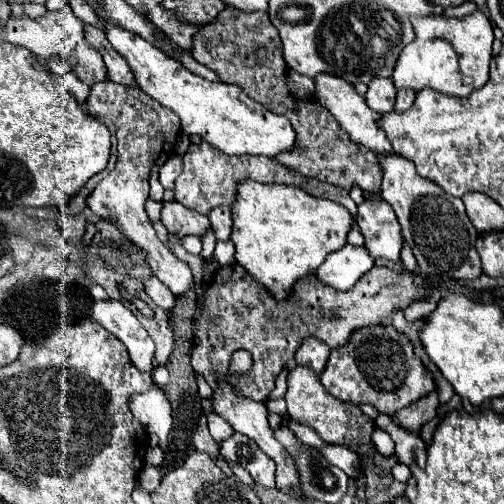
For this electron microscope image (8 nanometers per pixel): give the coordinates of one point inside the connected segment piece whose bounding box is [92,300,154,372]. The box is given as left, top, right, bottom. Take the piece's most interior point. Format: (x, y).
(120, 321)

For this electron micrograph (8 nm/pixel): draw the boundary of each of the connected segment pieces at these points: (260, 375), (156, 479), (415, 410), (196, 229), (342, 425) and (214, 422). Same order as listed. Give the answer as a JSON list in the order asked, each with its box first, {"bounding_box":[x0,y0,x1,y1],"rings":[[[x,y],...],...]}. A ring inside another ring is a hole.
[{"bounding_box":[192,264,430,402],"rings":[[[240,264],[224,266],[214,276],[210,290],[204,294],[204,306],[200,308],[202,316],[196,324],[196,344],[192,348],[194,372],[202,374],[210,386],[214,386],[218,378],[224,378],[228,384],[232,384],[244,396],[258,400],[258,402],[266,402],[266,398],[274,390],[276,376],[282,372],[286,362],[294,358],[296,350],[300,348],[300,344],[306,336],[316,336],[322,342],[326,342],[330,348],[340,348],[342,344],[346,344],[348,336],[362,326],[390,324],[390,316],[394,314],[394,310],[398,310],[398,308],[404,310],[406,306],[410,306],[414,300],[418,300],[424,294],[424,290],[428,286],[430,284],[420,274],[412,274],[412,272],[398,274],[398,272],[392,272],[388,268],[374,266],[374,270],[366,272],[366,276],[362,276],[362,280],[358,280],[358,284],[354,284],[348,292],[340,292],[340,290],[320,282],[314,274],[308,274],[308,276],[302,276],[300,280],[296,280],[296,284],[294,284],[294,288],[286,300],[276,300]],[[208,314],[214,316],[212,324],[208,324]],[[236,350],[250,352],[252,368],[246,374],[228,376],[230,374],[230,360],[232,360],[232,354]]]},{"bounding_box":[139,464,162,493],"rings":[[[145,464],[139,472],[139,484],[148,490],[149,493],[154,492],[158,488],[162,479],[161,471],[152,465]]]},{"bounding_box":[396,388,438,434],"rings":[[[434,388],[434,392],[430,392],[430,396],[410,404],[410,408],[402,408],[402,412],[396,414],[396,420],[404,430],[418,434],[422,424],[436,416],[436,408],[438,408],[438,392]]]},{"bounding_box":[160,202,210,238],"rings":[[[164,202],[160,220],[168,232],[178,238],[184,238],[188,234],[204,236],[210,230],[210,220],[204,214],[198,214],[196,210],[190,210],[178,202]]]},{"bounding_box":[286,366,374,456],"rings":[[[296,366],[290,374],[288,374],[288,392],[286,392],[286,402],[288,402],[288,414],[302,422],[312,426],[318,436],[328,442],[328,444],[340,444],[340,446],[348,446],[350,450],[368,456],[374,450],[374,444],[370,440],[372,432],[374,432],[374,420],[368,418],[358,406],[354,406],[352,402],[342,402],[338,398],[332,398],[320,384],[318,374],[312,368],[306,366]]]},{"bounding_box":[206,413,235,443],"rings":[[[216,413],[206,415],[208,420],[208,428],[214,440],[221,443],[226,438],[229,438],[235,431],[223,418]]]}]

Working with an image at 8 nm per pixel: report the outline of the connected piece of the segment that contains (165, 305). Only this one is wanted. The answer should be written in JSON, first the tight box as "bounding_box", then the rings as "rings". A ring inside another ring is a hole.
{"bounding_box":[144,276,176,314],"rings":[[[156,276],[148,278],[146,284],[144,284],[144,288],[146,288],[146,294],[148,294],[162,310],[166,310],[166,314],[172,312],[172,308],[174,308],[174,304],[176,304],[176,296],[170,292],[170,288],[166,288]]]}

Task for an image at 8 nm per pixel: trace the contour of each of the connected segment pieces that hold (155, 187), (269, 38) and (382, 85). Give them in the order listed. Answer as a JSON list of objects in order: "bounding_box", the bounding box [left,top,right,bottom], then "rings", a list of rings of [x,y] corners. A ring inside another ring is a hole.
[{"bounding_box":[150,166,164,202],"rings":[[[154,166],[152,172],[150,172],[150,198],[162,202],[162,194],[164,194],[164,188],[158,180],[158,166]]]},{"bounding_box":[192,6,382,194],"rings":[[[226,6],[206,28],[202,28],[202,32],[196,34],[194,38],[194,48],[192,48],[192,56],[196,62],[208,66],[210,70],[214,70],[218,74],[218,78],[226,84],[236,84],[236,86],[242,86],[242,90],[256,102],[264,104],[268,110],[272,112],[278,112],[278,114],[284,114],[290,122],[292,122],[292,128],[296,130],[296,150],[292,152],[284,152],[278,156],[278,162],[286,164],[288,168],[294,168],[296,172],[300,172],[302,176],[308,176],[308,178],[318,178],[318,180],[324,180],[324,182],[330,182],[330,184],[336,184],[336,186],[342,186],[346,190],[350,190],[350,186],[358,186],[364,194],[378,194],[380,192],[380,182],[382,182],[382,170],[378,166],[378,158],[376,154],[368,154],[366,148],[362,148],[360,144],[354,144],[350,140],[350,136],[346,136],[346,132],[342,132],[340,124],[334,120],[334,116],[330,116],[330,112],[326,112],[326,108],[322,108],[322,104],[318,104],[318,100],[296,100],[290,96],[288,92],[288,86],[286,86],[286,62],[282,58],[282,42],[280,42],[280,36],[278,36],[278,30],[274,28],[274,24],[270,22],[268,14],[266,12],[242,12],[238,8],[230,8]],[[206,38],[222,38],[222,40],[228,40],[234,44],[234,52],[230,54],[216,54],[216,52],[208,52],[206,54],[206,48],[202,46],[202,40]]]},{"bounding_box":[366,78,396,112],"rings":[[[374,78],[368,84],[368,92],[366,92],[366,104],[378,112],[390,112],[394,110],[394,102],[396,102],[396,88],[392,78]]]}]

